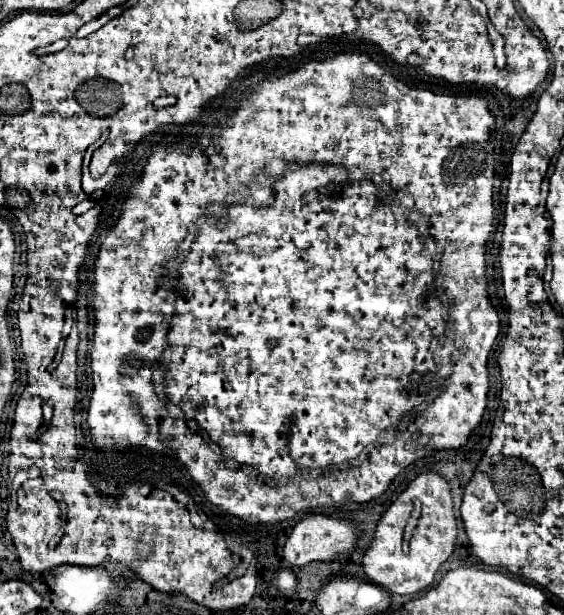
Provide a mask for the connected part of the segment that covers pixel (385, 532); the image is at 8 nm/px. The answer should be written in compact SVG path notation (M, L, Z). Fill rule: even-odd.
M423 473L397 497L381 517L371 545L361 559L365 575L391 593L417 593L427 589L437 569L452 555L458 534L449 483L437 473ZM415 523L413 535L405 549L407 525Z

